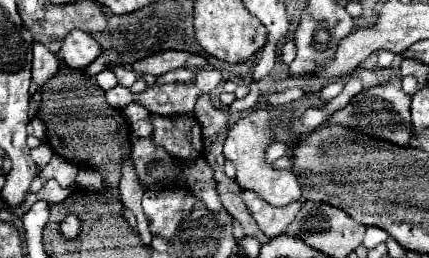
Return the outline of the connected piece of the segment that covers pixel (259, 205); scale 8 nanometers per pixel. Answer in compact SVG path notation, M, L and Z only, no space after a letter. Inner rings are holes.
M251 190L241 192L241 198L243 198L249 214L255 218L259 230L267 238L283 234L285 228L293 222L293 218L297 216L297 212L301 208L301 202L291 202L289 206L281 206L281 208L271 206L269 202L265 202L263 198L259 198Z

